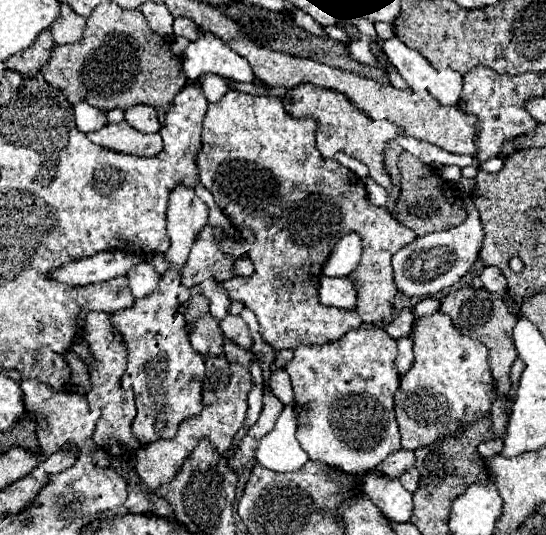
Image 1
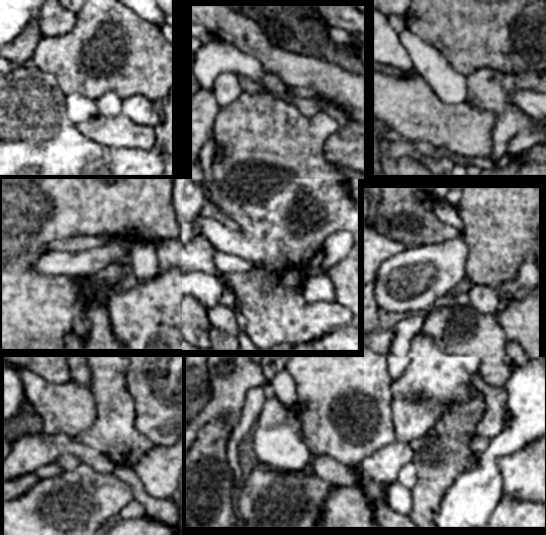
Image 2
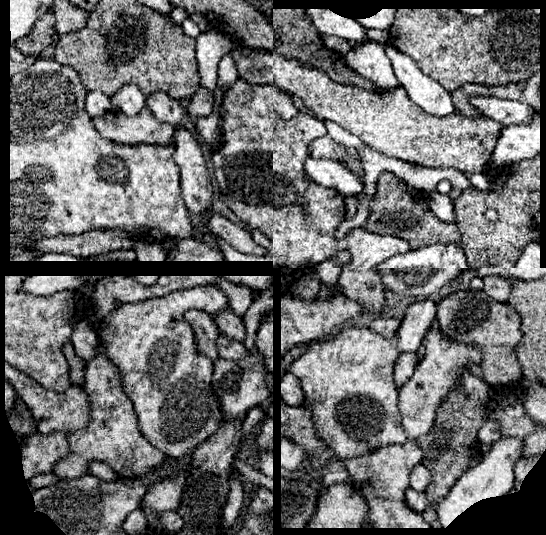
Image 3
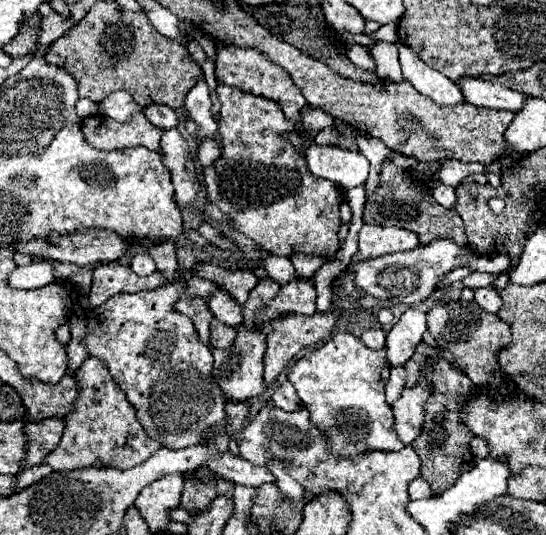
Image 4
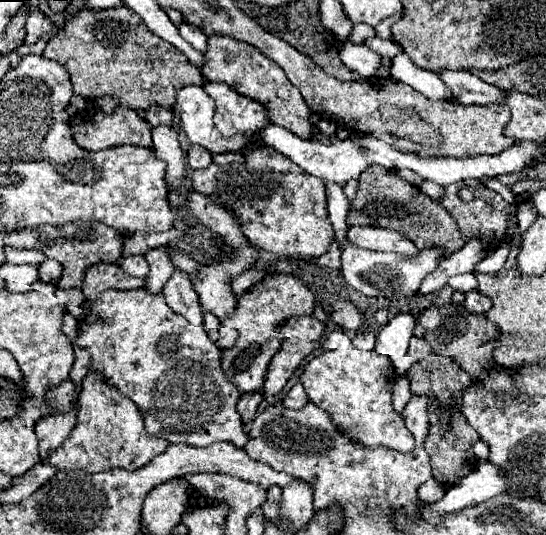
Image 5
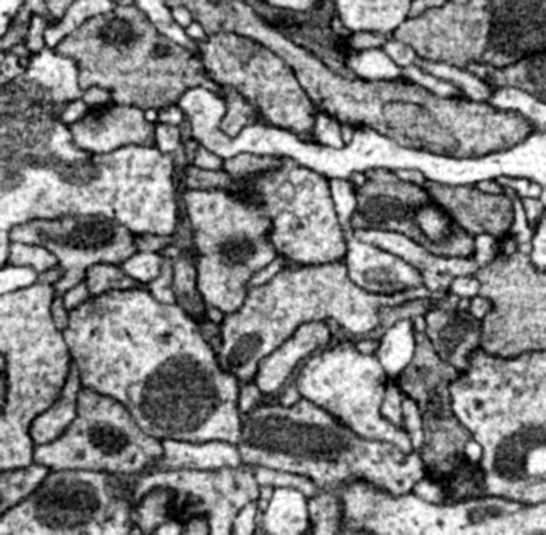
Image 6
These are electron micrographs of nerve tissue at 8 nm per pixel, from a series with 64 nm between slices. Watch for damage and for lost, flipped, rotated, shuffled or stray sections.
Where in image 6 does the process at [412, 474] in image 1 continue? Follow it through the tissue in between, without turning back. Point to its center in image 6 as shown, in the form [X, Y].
[431, 493]

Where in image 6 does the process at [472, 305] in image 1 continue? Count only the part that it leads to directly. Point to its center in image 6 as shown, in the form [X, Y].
[455, 334]

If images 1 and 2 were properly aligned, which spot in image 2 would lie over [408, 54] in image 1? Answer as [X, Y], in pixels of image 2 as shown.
[421, 46]

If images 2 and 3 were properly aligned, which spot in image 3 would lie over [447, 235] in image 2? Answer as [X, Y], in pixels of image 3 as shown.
[448, 235]

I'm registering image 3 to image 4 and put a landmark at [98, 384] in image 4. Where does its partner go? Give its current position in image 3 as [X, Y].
[102, 392]

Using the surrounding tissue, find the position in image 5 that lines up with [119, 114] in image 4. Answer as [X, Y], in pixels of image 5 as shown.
[112, 113]

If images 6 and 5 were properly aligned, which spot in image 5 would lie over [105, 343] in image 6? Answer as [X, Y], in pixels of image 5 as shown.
[112, 344]

